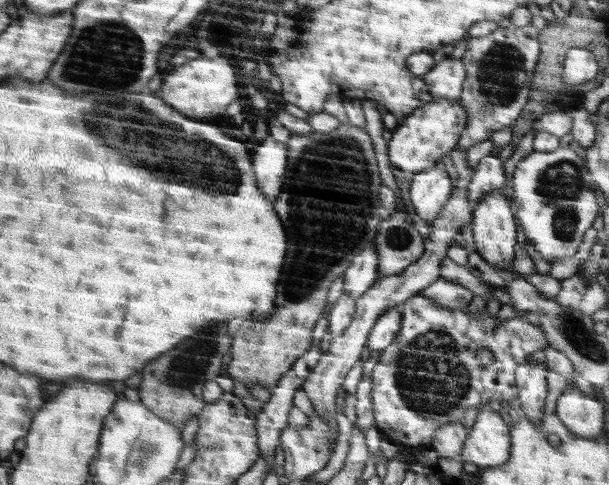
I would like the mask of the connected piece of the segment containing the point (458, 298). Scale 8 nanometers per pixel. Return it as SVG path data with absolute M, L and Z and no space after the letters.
M439 277L437 281L426 286L425 289L421 289L418 293L425 298L430 298L432 302L439 302L451 310L469 305L474 296L464 286L443 277Z

